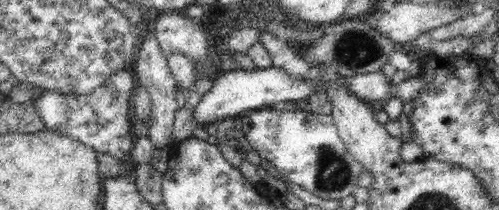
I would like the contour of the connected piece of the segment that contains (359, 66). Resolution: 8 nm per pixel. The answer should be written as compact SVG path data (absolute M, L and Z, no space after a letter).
M345 17L337 23L327 26L327 31L323 38L316 41L315 47L311 51L303 52L301 57L311 67L314 64L327 64L345 77L379 72L388 63L391 55L397 50L405 50L404 47L393 44L387 36L379 34L375 27L370 26L361 17Z

